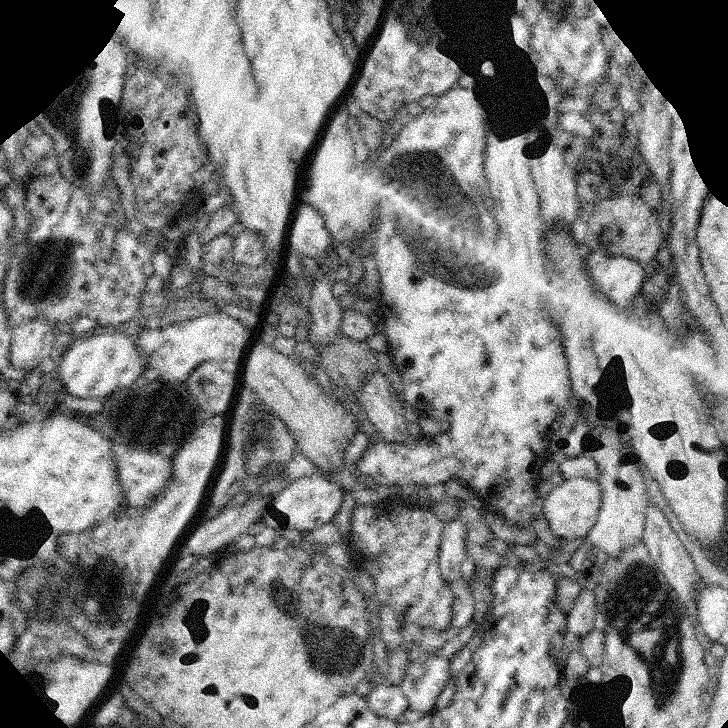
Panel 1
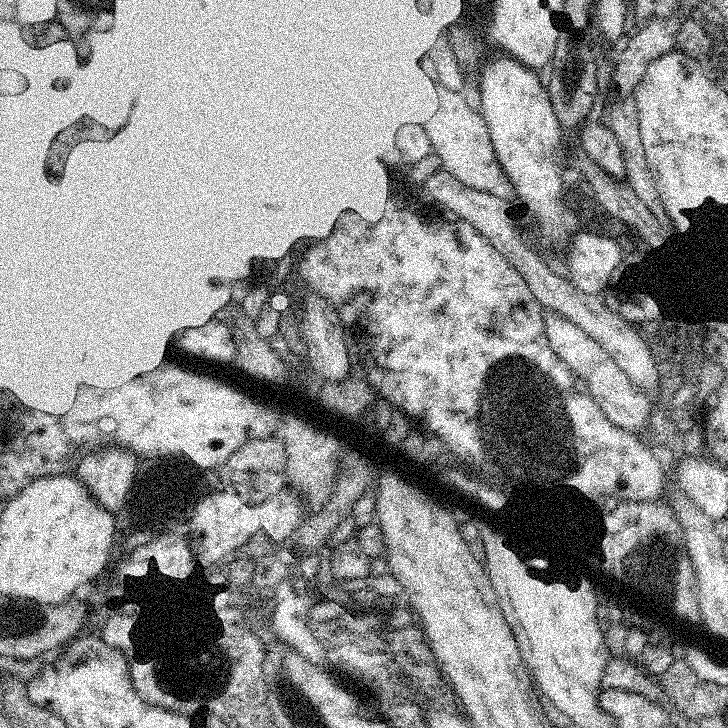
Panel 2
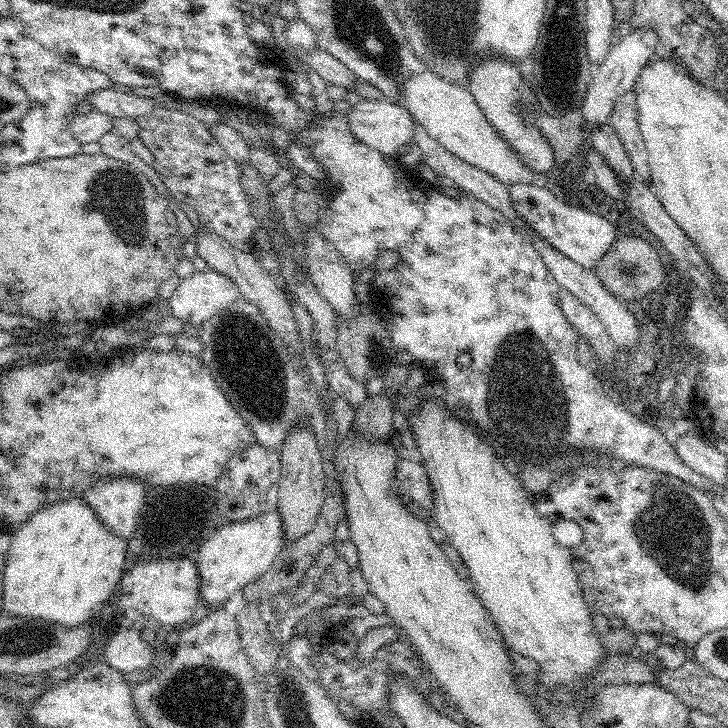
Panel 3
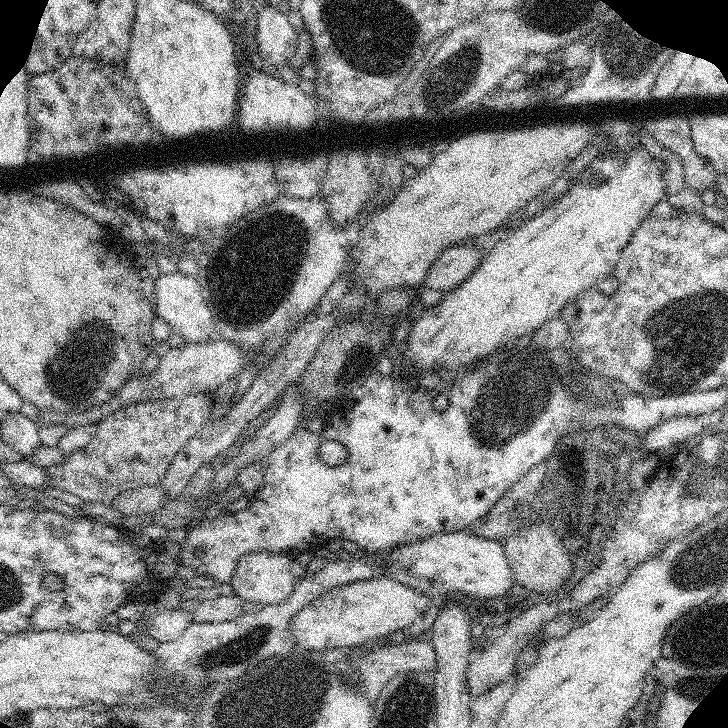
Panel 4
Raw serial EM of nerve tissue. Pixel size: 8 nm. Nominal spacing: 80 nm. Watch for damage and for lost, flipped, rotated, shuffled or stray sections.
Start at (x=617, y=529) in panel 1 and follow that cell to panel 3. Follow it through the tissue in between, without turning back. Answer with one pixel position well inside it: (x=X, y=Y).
(x=447, y=112)

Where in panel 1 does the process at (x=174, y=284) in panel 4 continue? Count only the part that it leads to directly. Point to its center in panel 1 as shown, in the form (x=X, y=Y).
(x=307, y=502)

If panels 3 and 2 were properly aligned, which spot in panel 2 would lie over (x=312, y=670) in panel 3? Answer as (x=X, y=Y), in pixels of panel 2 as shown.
(x=301, y=634)

